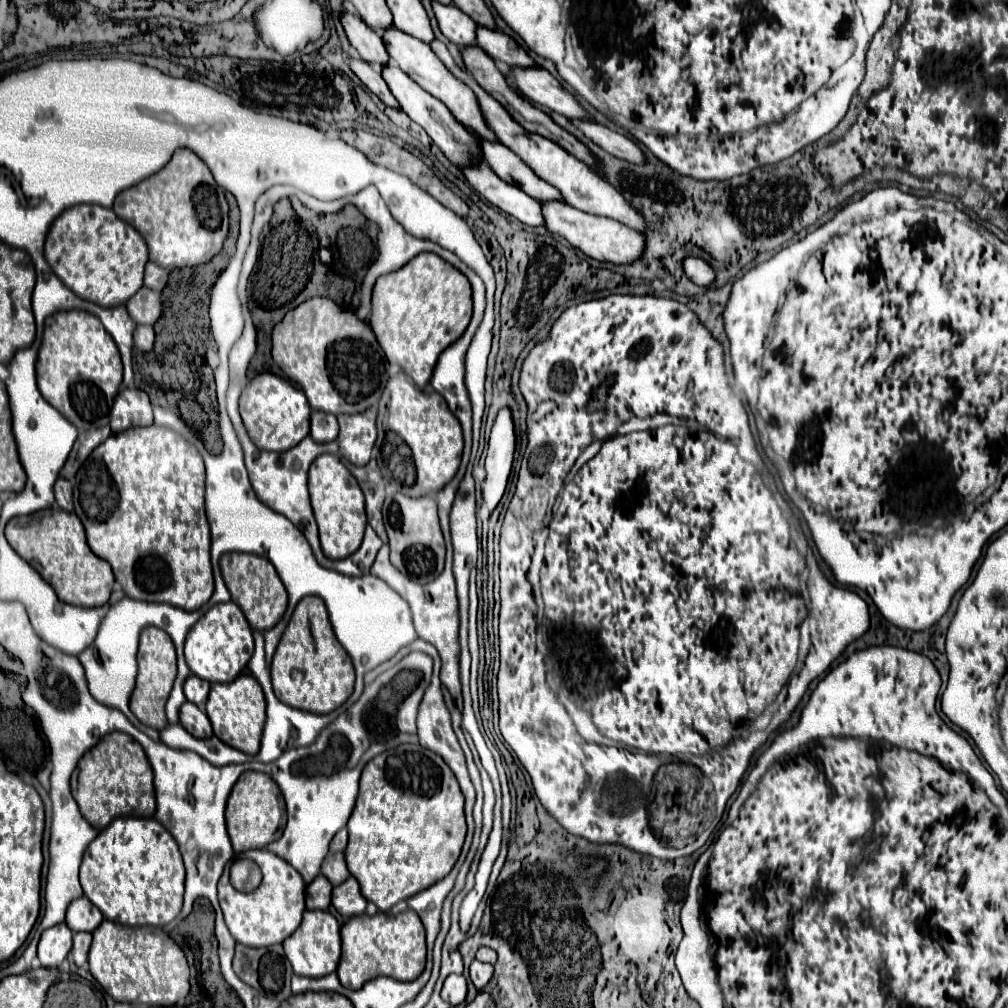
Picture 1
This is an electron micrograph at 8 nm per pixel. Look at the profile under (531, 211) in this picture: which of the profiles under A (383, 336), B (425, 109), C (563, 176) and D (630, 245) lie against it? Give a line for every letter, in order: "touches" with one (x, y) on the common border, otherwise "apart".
A: apart
B: touches (471, 163)
C: apart
D: touches (541, 213)

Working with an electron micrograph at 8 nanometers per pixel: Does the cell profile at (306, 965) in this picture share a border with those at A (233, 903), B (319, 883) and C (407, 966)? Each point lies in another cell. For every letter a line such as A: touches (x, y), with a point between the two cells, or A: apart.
A: touches (296, 928)
B: touches (316, 909)
C: touches (340, 948)

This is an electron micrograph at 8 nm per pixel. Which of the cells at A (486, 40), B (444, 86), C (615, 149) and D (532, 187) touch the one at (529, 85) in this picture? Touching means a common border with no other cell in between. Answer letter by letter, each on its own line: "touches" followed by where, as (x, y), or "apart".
A: touches (522, 66)
B: apart
C: touches (580, 118)
D: apart

